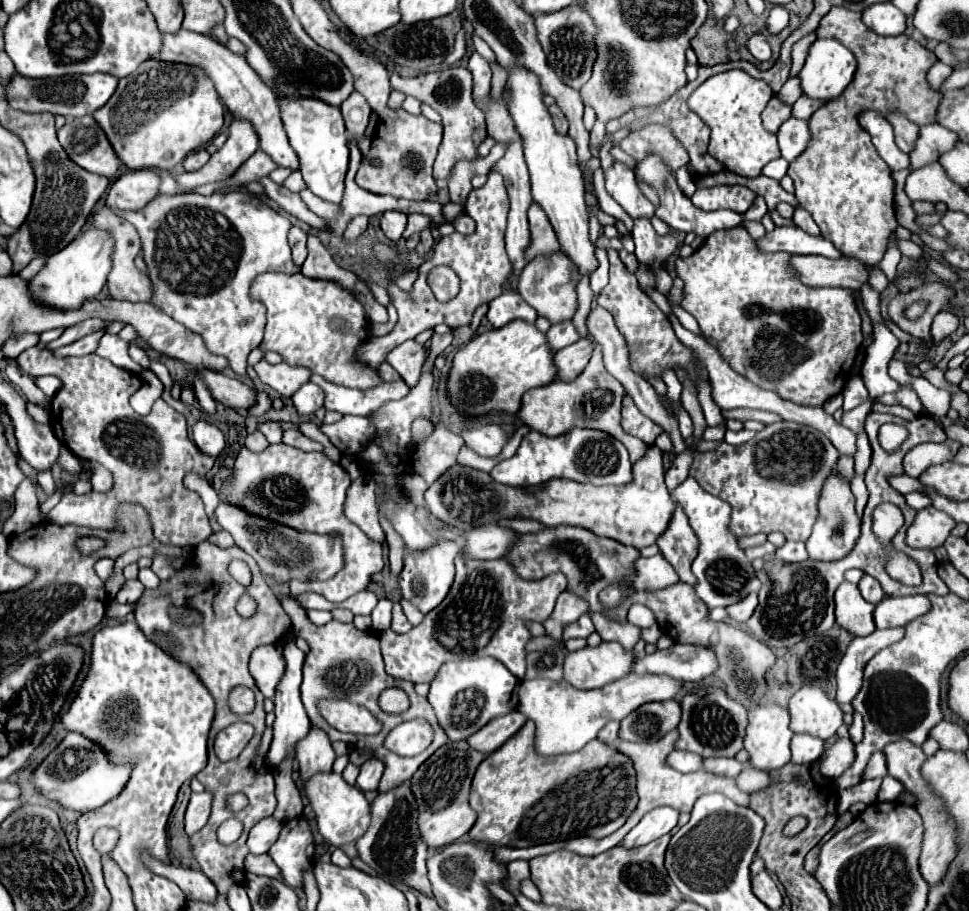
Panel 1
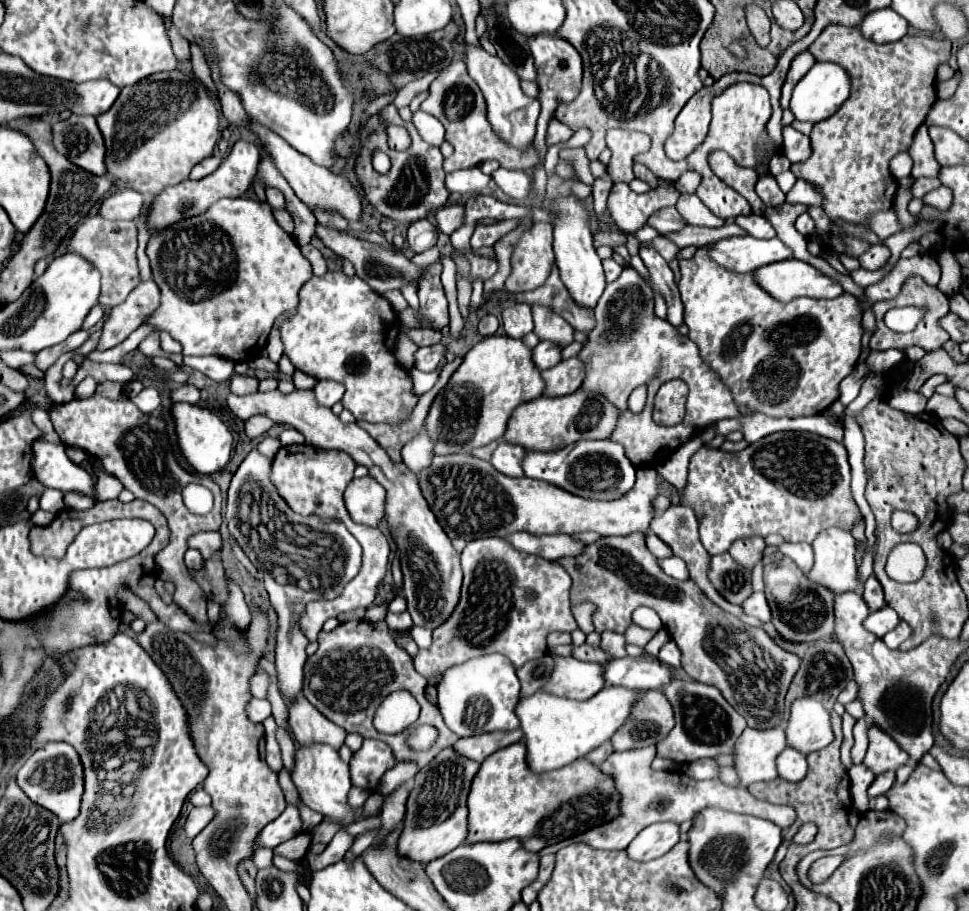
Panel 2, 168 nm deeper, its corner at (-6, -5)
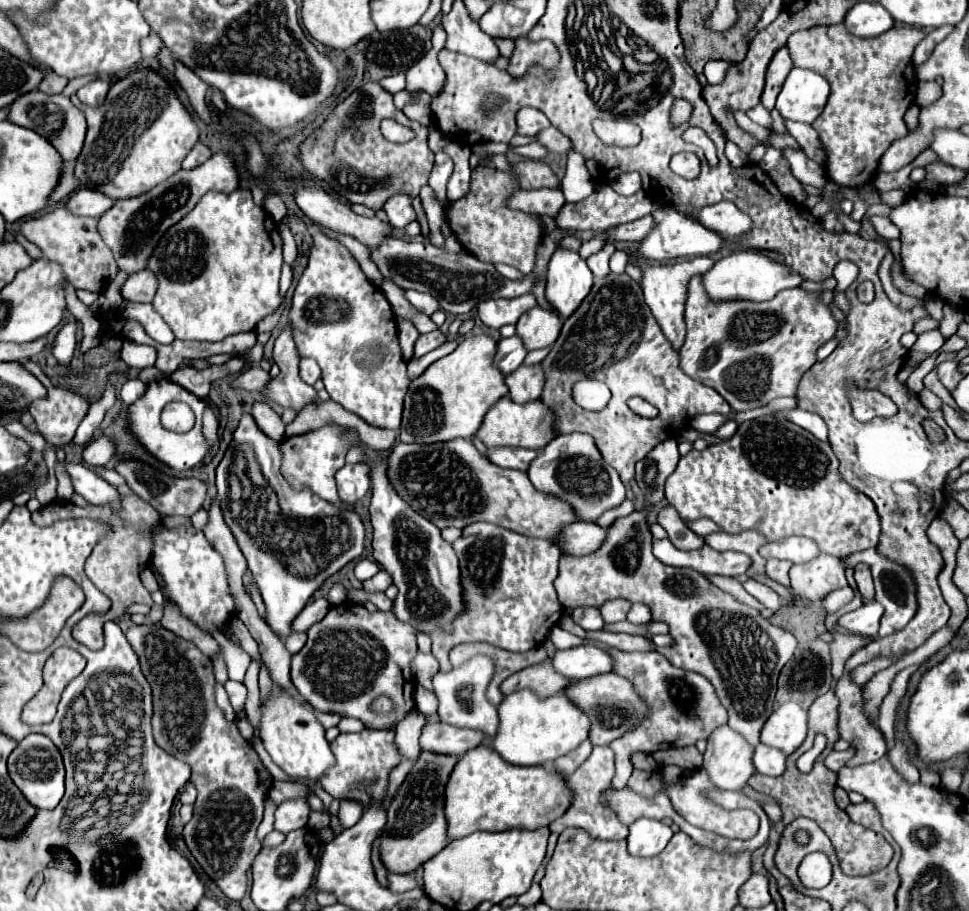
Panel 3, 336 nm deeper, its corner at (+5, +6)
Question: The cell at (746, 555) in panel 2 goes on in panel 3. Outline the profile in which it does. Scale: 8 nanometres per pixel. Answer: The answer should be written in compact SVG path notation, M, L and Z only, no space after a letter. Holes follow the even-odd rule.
M695 519L695 521L685 521L685 525L687 527L691 527L691 531L693 533L697 533L699 537L705 537L705 535L709 535L709 533L713 533L713 531L721 531L711 519Z

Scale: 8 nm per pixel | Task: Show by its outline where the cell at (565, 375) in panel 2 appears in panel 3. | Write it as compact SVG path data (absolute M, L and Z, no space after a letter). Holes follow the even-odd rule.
M539 365L519 367L517 371L505 377L505 385L509 387L509 397L513 397L515 403L535 401L543 391L543 381L545 377Z

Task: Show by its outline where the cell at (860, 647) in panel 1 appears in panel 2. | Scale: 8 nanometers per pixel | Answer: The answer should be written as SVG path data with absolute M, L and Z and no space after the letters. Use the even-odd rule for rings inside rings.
M900 622L892 632L888 632L882 640L886 642L886 646L888 648L892 648L892 650L896 650L908 636L912 634L912 630L910 630L910 626L906 624L906 622Z

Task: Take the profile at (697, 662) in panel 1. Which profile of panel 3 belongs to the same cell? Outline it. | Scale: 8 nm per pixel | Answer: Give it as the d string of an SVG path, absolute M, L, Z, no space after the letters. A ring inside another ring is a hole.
M585 643L571 649L557 649L557 655L553 655L553 669L569 679L585 679L609 673L613 661L601 647Z

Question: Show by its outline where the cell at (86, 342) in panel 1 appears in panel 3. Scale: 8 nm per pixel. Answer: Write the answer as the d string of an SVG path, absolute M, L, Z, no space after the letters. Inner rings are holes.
M149 269L131 275L123 285L125 301L135 301L135 303L151 303L155 291L157 291L157 277Z

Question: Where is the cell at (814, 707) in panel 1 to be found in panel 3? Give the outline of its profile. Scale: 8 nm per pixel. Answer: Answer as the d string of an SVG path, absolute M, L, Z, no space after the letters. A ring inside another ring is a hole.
M785 703L771 713L761 731L761 743L791 755L805 739L807 711L799 703Z

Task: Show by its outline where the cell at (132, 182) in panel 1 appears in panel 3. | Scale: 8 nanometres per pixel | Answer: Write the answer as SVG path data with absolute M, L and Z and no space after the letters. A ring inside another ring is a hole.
M77 189L69 201L65 203L65 207L69 207L69 211L73 211L73 215L81 215L81 217L101 217L115 201L101 195L99 191L91 191L91 189Z

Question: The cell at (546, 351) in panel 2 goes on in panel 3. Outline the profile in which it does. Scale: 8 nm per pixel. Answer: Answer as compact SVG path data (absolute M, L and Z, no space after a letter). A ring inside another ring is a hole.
M517 335L509 337L509 339L499 339L497 341L497 357L493 359L493 365L499 371L503 371L503 375L509 375L521 365L525 355L527 355L527 351Z

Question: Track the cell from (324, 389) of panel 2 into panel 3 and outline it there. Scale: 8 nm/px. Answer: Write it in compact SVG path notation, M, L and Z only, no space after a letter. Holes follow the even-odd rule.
M309 357L299 359L299 373L301 373L301 379L305 379L305 383L309 383L309 385L313 385L317 379L321 379L319 365L315 363L315 359L309 359Z

